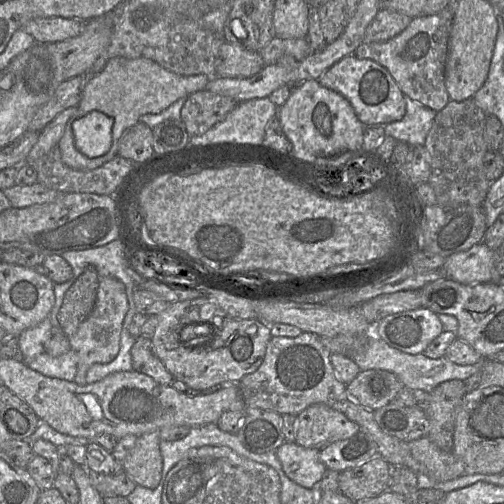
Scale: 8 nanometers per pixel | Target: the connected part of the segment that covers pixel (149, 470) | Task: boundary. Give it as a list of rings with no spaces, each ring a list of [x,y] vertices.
[[[159,431],[137,436],[122,466],[124,472],[139,486],[156,488],[162,477],[163,460],[160,453]]]

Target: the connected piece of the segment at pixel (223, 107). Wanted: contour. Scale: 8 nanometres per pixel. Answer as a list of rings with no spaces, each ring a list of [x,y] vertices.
[[[209,90],[190,94],[181,109],[181,119],[190,136],[202,135],[222,122],[240,102]]]

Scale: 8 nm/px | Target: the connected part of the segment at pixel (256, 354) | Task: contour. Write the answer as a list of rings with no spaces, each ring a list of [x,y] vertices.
[[[205,298],[178,301],[157,315],[158,324],[151,338],[157,357],[165,365],[174,379],[182,381],[195,390],[208,389],[214,385],[237,384],[245,375],[255,372],[263,362],[267,344],[272,337],[270,325],[259,319],[239,319],[224,316],[220,326],[214,326],[212,336],[204,333],[199,346],[186,347],[180,341],[179,327],[185,315],[193,307],[215,302]]]

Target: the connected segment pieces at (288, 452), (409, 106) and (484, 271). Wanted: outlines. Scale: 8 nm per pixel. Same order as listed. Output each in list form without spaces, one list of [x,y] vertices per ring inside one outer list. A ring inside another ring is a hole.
[[[284,442],[275,451],[289,479],[304,488],[315,489],[327,469],[319,457],[319,450]]]
[[[405,94],[404,98],[406,101],[404,117],[386,124],[385,135],[392,136],[397,141],[407,142],[411,146],[424,145],[437,112]]]
[[[485,243],[448,256],[443,265],[446,277],[462,284],[492,282],[493,267],[499,251],[490,249]]]

